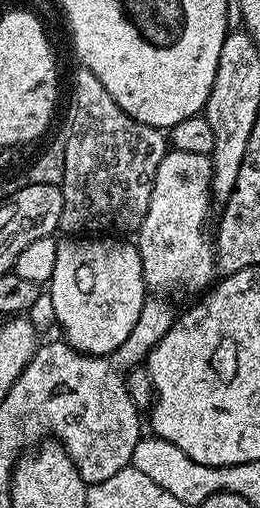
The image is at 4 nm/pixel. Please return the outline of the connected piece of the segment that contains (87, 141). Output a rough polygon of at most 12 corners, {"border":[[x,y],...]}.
{"border":[[73,73],[60,232],[129,235],[166,134]]}

